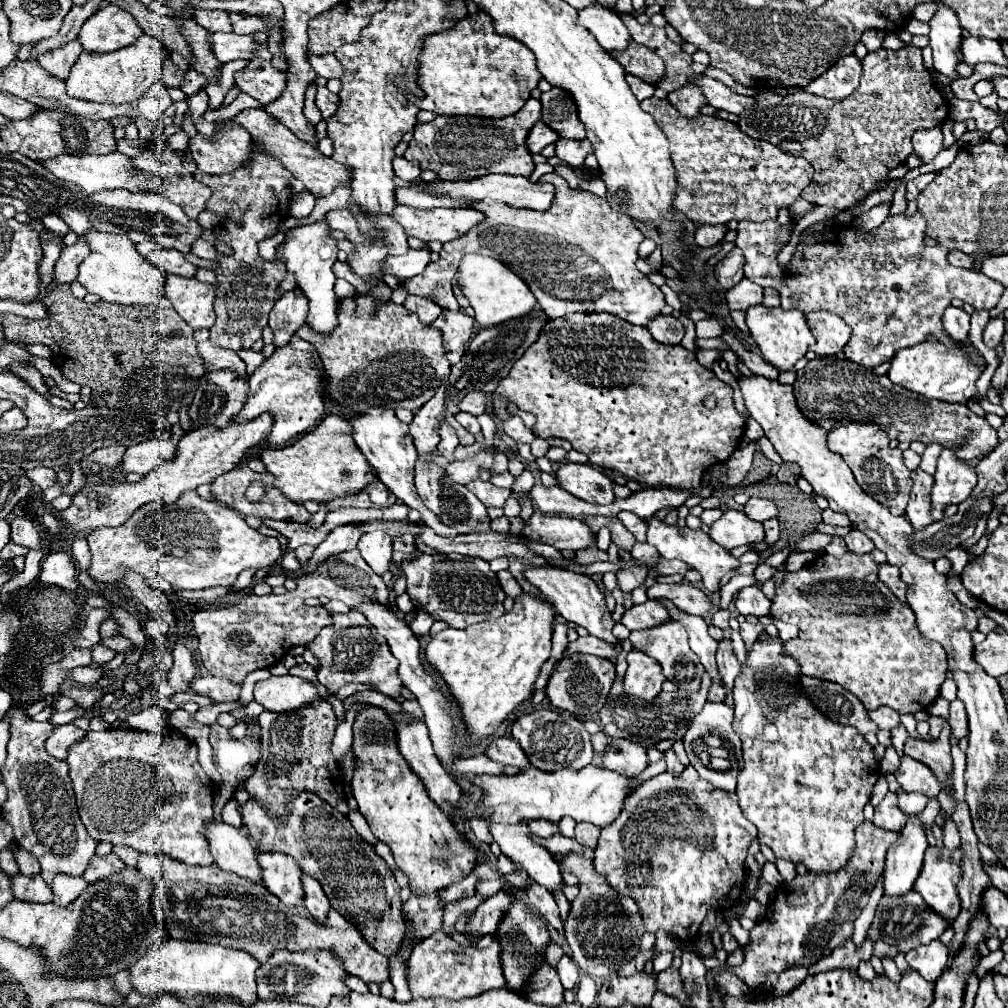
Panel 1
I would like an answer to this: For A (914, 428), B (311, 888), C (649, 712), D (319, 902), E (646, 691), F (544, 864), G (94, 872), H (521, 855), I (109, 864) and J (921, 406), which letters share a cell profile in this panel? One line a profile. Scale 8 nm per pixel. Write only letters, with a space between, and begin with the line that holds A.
A J
B D
C
E
F H
G I

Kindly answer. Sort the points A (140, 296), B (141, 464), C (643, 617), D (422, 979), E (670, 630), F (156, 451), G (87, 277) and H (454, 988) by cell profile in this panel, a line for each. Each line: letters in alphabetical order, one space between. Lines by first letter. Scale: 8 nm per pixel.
A G
B F
C
D H
E

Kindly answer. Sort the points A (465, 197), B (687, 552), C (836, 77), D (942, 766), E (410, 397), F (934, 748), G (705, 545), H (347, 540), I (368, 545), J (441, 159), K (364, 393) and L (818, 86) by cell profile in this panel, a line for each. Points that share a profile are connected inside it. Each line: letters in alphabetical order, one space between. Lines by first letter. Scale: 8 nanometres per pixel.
A
B G
C L
D F
E K
H
I
J

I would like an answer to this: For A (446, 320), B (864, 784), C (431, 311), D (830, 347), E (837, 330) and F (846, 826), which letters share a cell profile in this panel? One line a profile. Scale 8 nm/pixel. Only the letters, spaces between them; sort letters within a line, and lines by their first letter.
A
B F
C
D E

